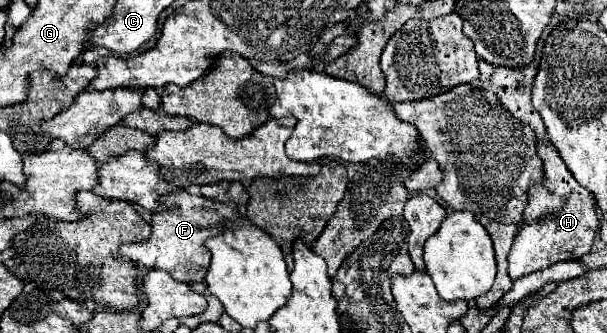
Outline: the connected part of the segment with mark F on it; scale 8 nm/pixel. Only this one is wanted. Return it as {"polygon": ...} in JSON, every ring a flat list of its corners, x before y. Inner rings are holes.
{"polygon":[[176,191,172,195,162,195,160,203,164,205,164,209,152,213,150,239,140,241,140,243,120,245,118,249,120,255,148,269,162,269,170,273,176,281,184,281,184,283,204,281,208,265,210,265,210,253,204,247,204,241,212,235,222,233,222,227,218,227,222,225,222,221,240,217,238,207,232,203,224,205,220,201,212,201,202,195,192,195,188,191]]}

